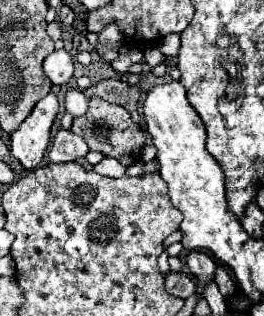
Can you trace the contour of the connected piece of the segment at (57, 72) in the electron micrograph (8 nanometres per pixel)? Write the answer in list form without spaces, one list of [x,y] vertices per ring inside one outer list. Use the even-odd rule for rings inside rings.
[[[55,50],[51,56],[45,58],[43,62],[43,70],[47,74],[47,78],[53,84],[67,84],[73,76],[73,60],[71,54],[67,50]]]

